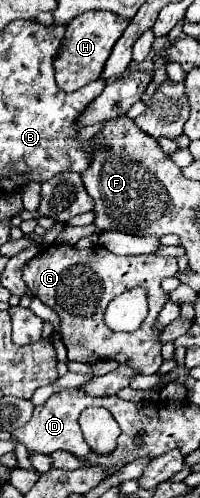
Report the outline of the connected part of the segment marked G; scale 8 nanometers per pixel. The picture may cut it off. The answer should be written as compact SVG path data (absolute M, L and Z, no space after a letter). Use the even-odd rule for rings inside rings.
M50 245L44 251L48 253L36 255L26 263L22 279L28 289L60 317L58 335L68 349L68 359L80 363L94 363L94 359L116 361L126 363L140 375L154 375L162 365L162 357L158 349L158 333L152 331L152 325L168 301L168 295L160 287L162 279L178 273L176 257L114 255L100 245L90 249L78 249L74 245ZM134 287L144 287L148 291L148 317L140 325L140 331L132 333L132 343L128 343L128 333L114 333L106 327L104 311L114 297ZM80 339L86 341L78 347Z

